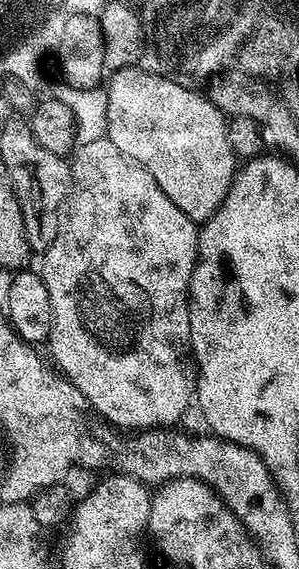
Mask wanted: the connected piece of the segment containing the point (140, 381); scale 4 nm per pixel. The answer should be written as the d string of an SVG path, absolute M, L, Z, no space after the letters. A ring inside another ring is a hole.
M106 136L92 143L80 145L74 151L71 163L71 192L67 195L65 213L62 215L57 240L42 251L43 267L41 273L45 280L45 288L49 288L49 325L51 327L50 361L68 378L69 381L85 396L96 414L102 416L116 428L124 431L142 432L152 428L171 428L187 409L192 409L193 399L197 394L197 367L191 353L191 308L189 291L195 261L199 258L200 227L161 192L157 180L137 160L125 156L117 144L110 142Z

